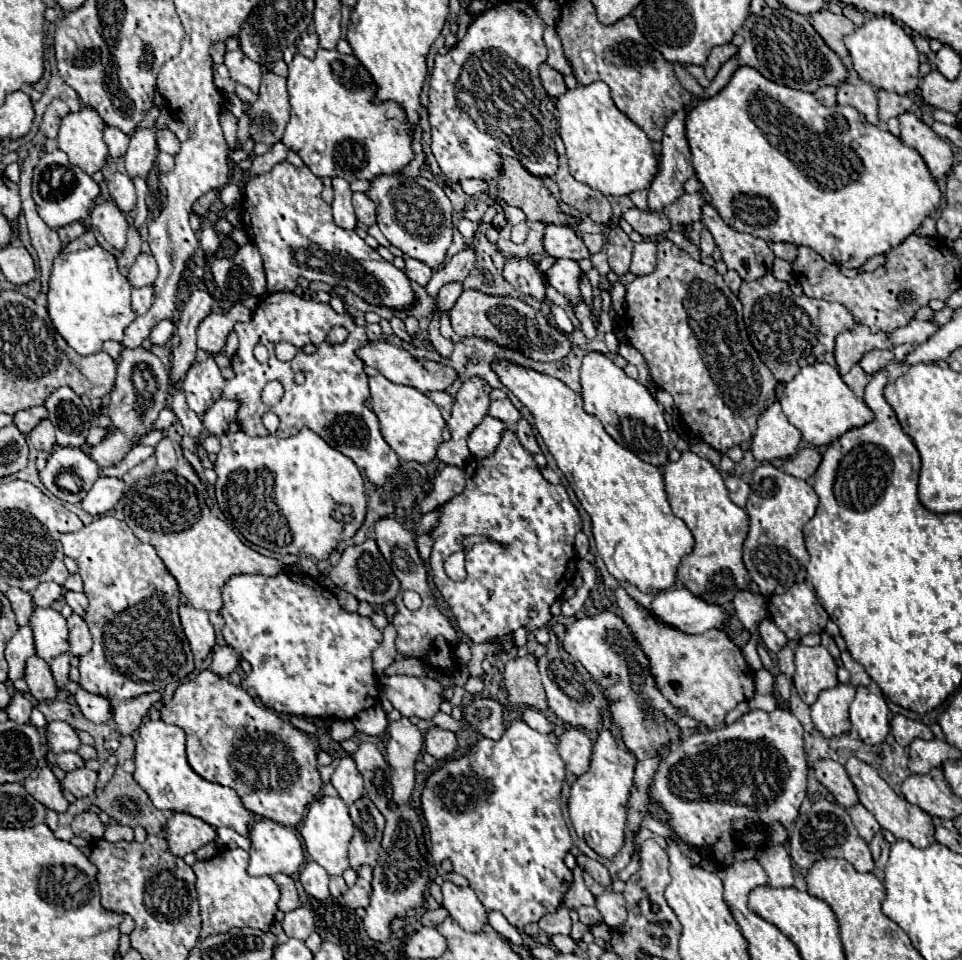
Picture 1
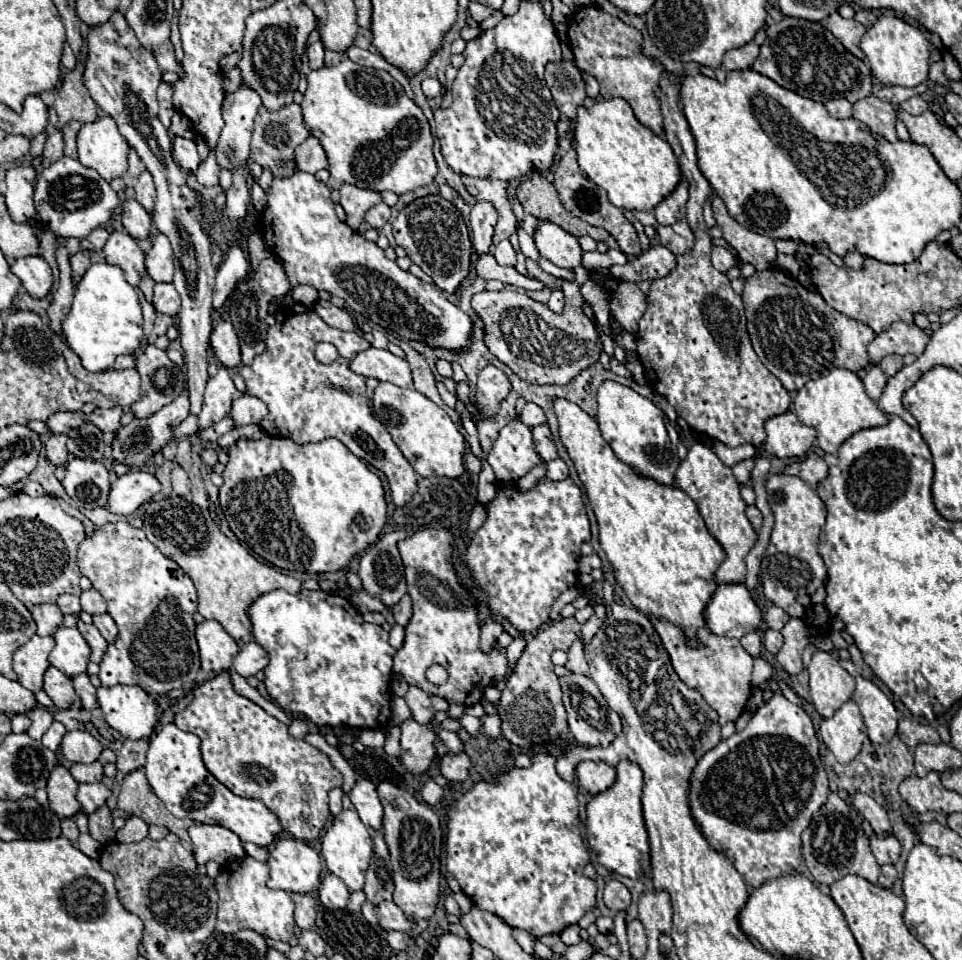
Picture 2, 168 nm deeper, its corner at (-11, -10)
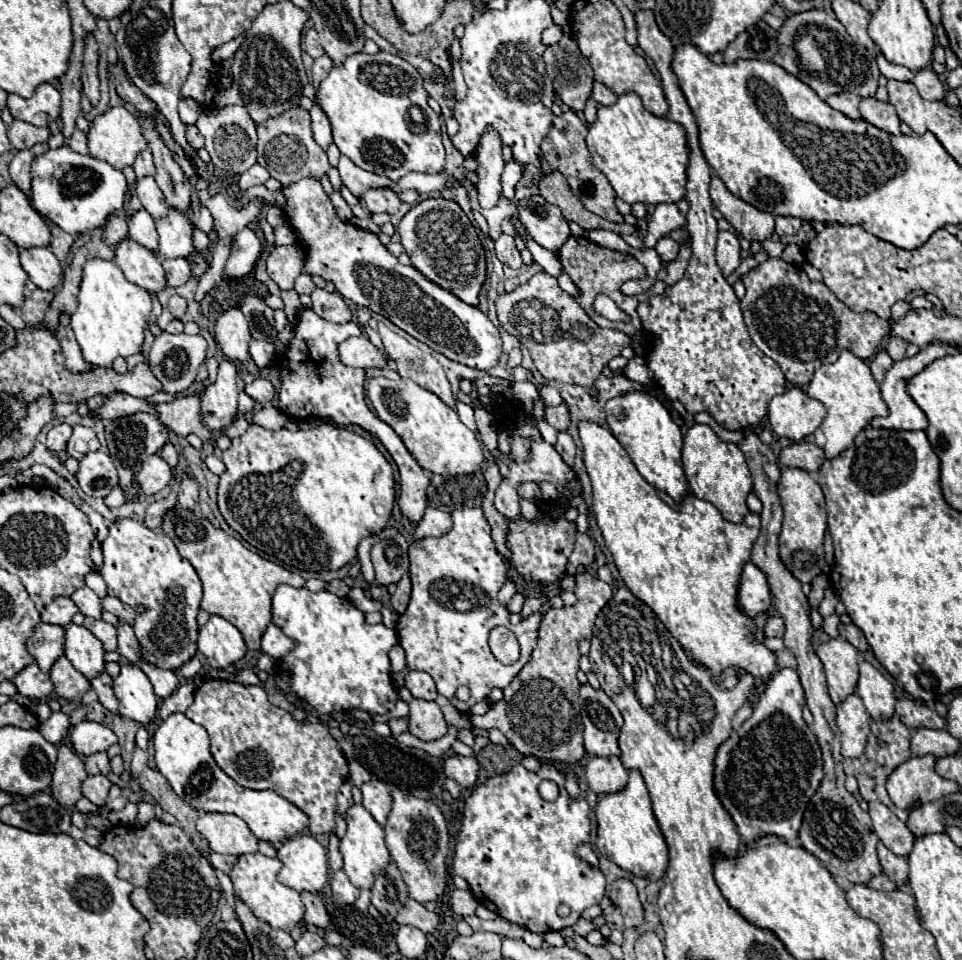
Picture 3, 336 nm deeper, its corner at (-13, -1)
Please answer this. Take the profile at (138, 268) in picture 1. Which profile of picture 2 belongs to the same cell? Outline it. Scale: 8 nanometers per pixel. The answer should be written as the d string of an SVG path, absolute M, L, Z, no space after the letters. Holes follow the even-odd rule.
M157 233L153 237L153 247L145 253L145 265L149 271L149 277L157 283L171 281L175 263L173 263L173 249L169 239L163 233Z

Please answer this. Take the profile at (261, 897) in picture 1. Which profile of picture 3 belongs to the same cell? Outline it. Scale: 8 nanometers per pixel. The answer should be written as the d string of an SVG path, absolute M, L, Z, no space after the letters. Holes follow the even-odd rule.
M261 852L241 854L237 864L233 866L229 878L233 882L235 898L245 902L259 920L267 922L271 928L279 928L283 932L291 932L303 920L305 906L303 906L297 890L277 882L277 872L279 870L281 870L281 862L277 858L267 858Z

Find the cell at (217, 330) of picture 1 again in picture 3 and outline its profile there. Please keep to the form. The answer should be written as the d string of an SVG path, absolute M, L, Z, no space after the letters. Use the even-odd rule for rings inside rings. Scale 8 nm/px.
M231 308L225 314L221 314L213 326L215 340L221 348L221 352L229 360L245 362L249 356L249 342L251 342L251 332L249 324L239 308Z

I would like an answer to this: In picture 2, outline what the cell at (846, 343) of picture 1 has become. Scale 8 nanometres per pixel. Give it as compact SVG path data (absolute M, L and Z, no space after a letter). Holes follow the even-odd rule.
M897 321L869 343L869 361L877 365L883 357L895 355L895 353L921 355L927 343L929 343L929 335L923 329L919 329L915 323L909 325L909 323Z

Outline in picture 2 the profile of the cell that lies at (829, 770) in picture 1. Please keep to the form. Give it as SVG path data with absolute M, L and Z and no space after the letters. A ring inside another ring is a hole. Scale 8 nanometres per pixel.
M855 793L851 797L853 797L853 807L871 823L877 835L885 835L893 831L891 821L887 821L887 811L873 797L863 795L863 793Z

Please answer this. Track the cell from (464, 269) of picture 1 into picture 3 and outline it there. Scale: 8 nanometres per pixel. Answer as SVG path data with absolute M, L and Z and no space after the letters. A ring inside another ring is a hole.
M489 128L477 146L475 158L479 160L479 182L477 182L477 196L481 208L493 208L501 200L501 174L503 174L503 158L501 158L501 142L497 134Z

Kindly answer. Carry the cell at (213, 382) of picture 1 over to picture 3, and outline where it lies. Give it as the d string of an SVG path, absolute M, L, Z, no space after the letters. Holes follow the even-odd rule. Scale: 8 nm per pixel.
M233 362L219 364L217 380L201 396L201 416L211 430L223 430L237 414L237 368Z

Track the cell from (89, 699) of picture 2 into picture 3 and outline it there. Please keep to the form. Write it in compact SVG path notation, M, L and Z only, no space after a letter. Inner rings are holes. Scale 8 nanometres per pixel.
M105 672L99 674L99 676L95 676L95 678L91 680L91 688L95 690L99 702L101 702L107 710L111 710L113 714L117 714L117 698L113 696L113 690L111 690L111 676L105 674Z

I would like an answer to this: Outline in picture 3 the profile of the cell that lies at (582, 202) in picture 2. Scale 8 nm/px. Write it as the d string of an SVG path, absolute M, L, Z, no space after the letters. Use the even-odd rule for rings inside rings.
M563 106L563 114L553 120L553 128L541 144L541 156L551 164L553 170L559 170L567 178L571 192L581 200L585 210L605 220L623 224L625 220L623 220L623 214L615 206L615 192L609 180L601 172L597 172L597 168L593 168L589 160L589 152L585 148L585 132L587 132L587 122L583 122L571 108Z

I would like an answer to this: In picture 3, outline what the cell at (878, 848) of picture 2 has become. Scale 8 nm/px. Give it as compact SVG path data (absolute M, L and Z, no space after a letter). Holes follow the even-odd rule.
M883 842L877 844L877 854L879 854L879 862L883 866L883 872L899 886L903 882L907 882L907 874L909 874L909 866L907 860L903 856L893 854Z

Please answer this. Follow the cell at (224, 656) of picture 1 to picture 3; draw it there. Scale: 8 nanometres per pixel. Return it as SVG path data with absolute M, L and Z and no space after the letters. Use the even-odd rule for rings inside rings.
M269 624L261 636L261 652L269 654L273 658L281 658L285 656L285 652L289 652L293 648L293 640L289 640L275 624Z

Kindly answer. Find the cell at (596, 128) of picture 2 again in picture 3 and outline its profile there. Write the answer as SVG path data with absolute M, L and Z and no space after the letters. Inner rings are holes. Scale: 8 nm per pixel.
M633 92L621 94L611 106L597 106L597 120L589 124L587 150L593 166L607 176L617 198L635 204L677 202L685 196L685 168L689 148L681 124L647 112Z

